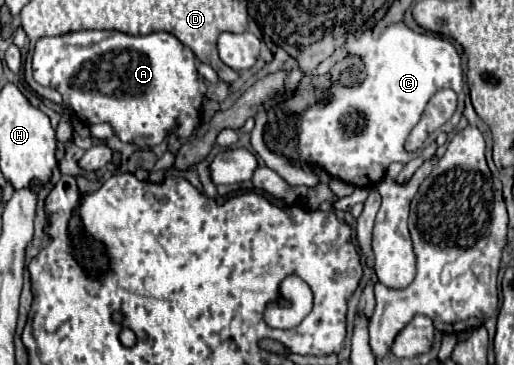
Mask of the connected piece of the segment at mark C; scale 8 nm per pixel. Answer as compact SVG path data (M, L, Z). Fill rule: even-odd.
M403 22L389 26L379 38L373 38L371 30L365 30L357 38L349 38L345 48L349 56L361 58L367 76L357 88L333 82L325 102L307 110L299 134L299 158L351 186L371 188L383 180L391 162L403 162L403 158L409 162L419 154L419 150L407 152L405 140L437 90L451 88L463 98L461 58L447 38L417 34ZM355 112L365 114L367 124L361 134L345 132L341 126L341 116Z

